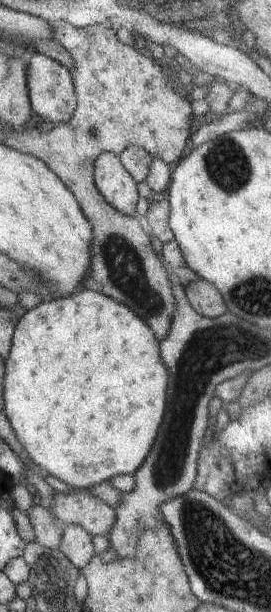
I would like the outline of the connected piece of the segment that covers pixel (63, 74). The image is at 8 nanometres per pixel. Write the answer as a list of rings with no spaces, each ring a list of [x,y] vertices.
[[[36,51],[26,57],[25,67],[28,97],[32,111],[41,116],[45,122],[55,122],[57,125],[72,120],[76,109],[76,94],[70,71],[57,61]]]

